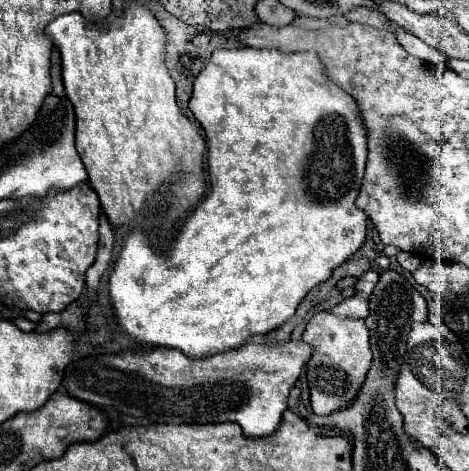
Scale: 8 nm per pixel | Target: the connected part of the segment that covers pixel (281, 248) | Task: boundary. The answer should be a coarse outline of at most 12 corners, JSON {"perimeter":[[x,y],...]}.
{"perimeter":[[217,49],[209,193],[133,231],[123,331],[207,357],[359,251],[357,101],[315,51]]}

